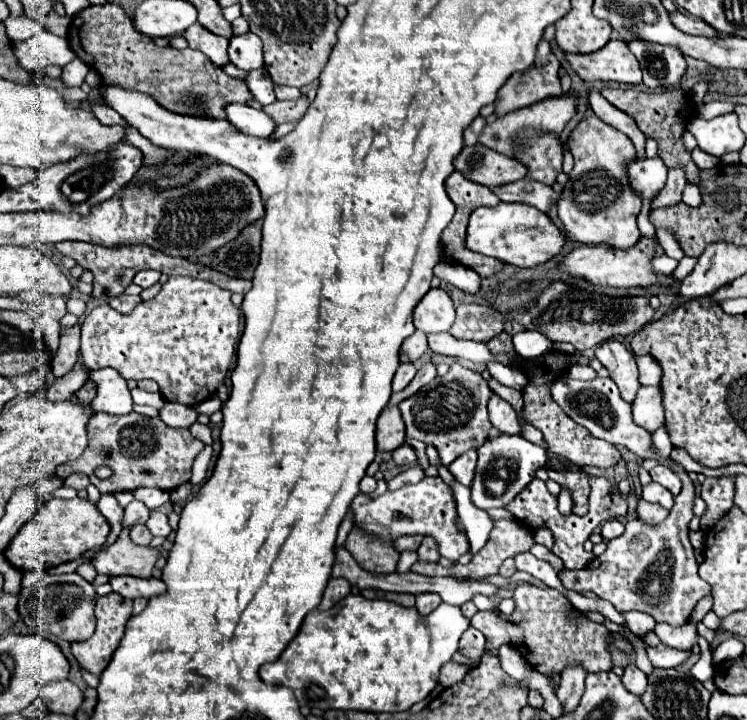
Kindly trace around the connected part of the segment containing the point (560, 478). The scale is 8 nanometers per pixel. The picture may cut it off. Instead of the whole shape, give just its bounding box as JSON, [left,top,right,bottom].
[547,469,590,515]

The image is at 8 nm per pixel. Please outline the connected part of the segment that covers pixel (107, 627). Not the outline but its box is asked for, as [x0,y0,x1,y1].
[72,593,132,675]

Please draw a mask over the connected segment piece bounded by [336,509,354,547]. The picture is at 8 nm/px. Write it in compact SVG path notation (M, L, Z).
M348 509L348 512L339 526L337 539L336 539L336 546L342 547L347 539L348 533L354 526L354 517L352 515L352 511Z

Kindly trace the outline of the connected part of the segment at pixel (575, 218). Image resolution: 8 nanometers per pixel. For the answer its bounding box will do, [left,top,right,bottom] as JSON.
[556,115,642,249]

